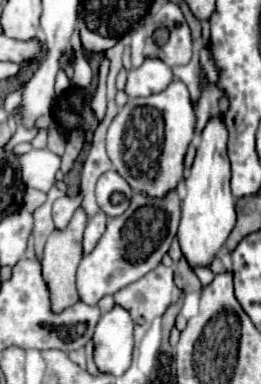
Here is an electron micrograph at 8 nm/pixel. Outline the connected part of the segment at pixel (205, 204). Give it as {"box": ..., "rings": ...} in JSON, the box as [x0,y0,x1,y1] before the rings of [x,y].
{"box":[176,118,236,270],"rings":[[[212,118],[202,132],[202,142],[198,146],[190,176],[186,178],[186,198],[182,204],[182,218],[176,238],[192,270],[198,266],[210,268],[212,260],[236,224],[234,198],[230,194],[230,162],[226,154],[226,138],[228,132],[222,118]]]}

